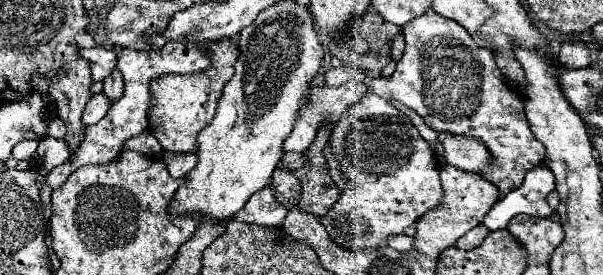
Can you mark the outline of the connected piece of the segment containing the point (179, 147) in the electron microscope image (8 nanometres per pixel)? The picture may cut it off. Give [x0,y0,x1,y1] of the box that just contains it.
[147,37,239,153]

